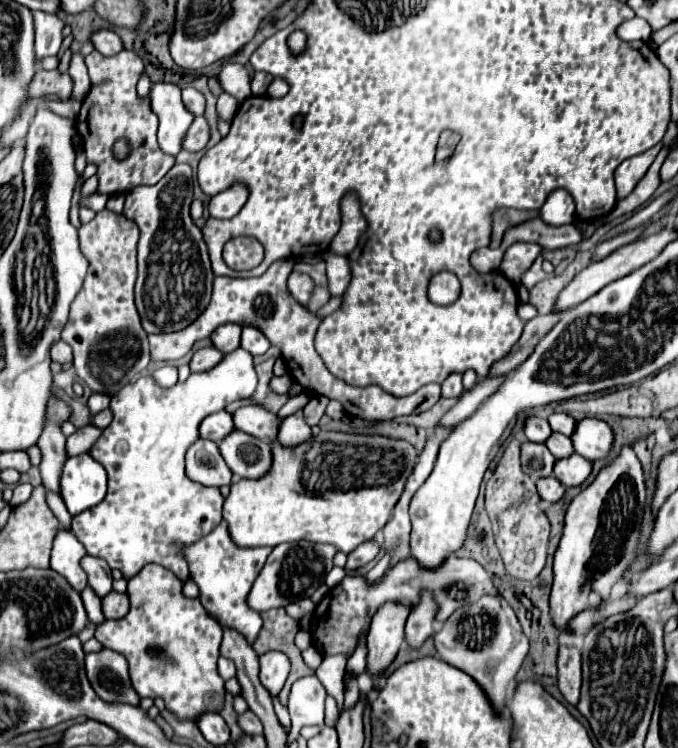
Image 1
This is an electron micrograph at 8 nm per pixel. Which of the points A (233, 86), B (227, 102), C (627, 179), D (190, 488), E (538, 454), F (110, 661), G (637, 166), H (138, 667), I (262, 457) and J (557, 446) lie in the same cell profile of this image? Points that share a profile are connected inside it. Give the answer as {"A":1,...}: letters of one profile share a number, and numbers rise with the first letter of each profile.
{"A":1,"B":2,"C":3,"D":4,"E":5,"F":6,"G":3,"H":7,"I":8,"J":9}

